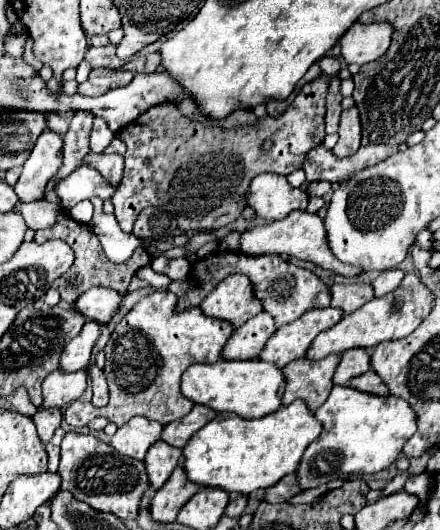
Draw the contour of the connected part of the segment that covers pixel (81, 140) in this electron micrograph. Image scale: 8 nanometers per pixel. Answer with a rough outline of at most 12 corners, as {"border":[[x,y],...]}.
{"border":[[78,111],[64,135],[64,163],[52,179],[67,177],[90,151],[94,115]]}

